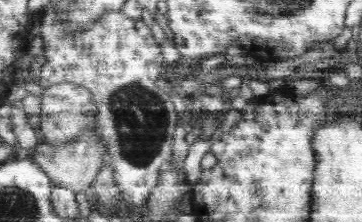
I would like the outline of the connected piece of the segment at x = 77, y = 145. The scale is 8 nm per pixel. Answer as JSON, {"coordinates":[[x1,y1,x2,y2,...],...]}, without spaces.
{"coordinates":[[84,130,78,134,72,142,67,144,54,145,46,141,40,141,32,151,32,161,38,164,48,174,52,184,64,186,74,193,83,189,88,191,98,171,104,165,104,159,108,158,106,143,102,144,96,132]]}

